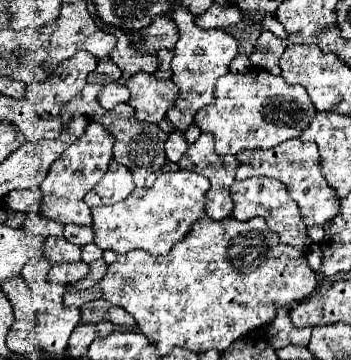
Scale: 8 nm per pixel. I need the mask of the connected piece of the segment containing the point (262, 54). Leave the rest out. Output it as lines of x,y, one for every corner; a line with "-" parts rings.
263,29
257,47
255,47
255,55
251,55
251,63
257,69
269,71
271,75
281,75
281,67
279,67
279,57
283,55
283,51
287,49
287,43
279,37
275,37
271,31

